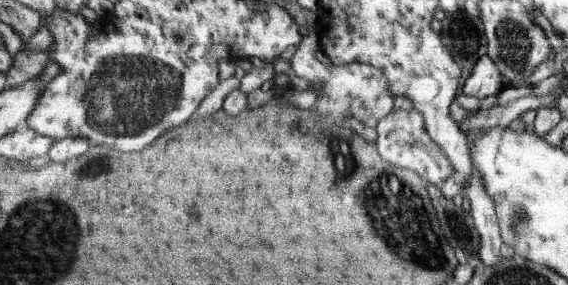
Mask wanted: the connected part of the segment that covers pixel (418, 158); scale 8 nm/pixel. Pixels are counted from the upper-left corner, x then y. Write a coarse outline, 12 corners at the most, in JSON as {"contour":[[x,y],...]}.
{"contour":[[394,110],[376,127],[381,156],[440,185],[458,171],[425,116]]}

